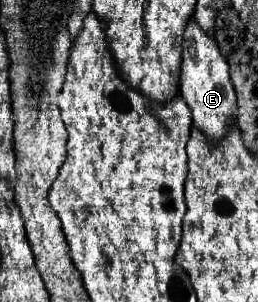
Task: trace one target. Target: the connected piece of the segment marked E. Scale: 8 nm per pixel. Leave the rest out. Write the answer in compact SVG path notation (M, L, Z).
M190 18L186 30L184 30L184 42L182 42L182 66L180 66L180 96L188 102L194 118L194 126L200 128L206 138L220 140L222 134L226 134L230 122L234 122L236 116L236 96L228 74L230 66L226 58L220 54L216 40L206 34L194 18Z

